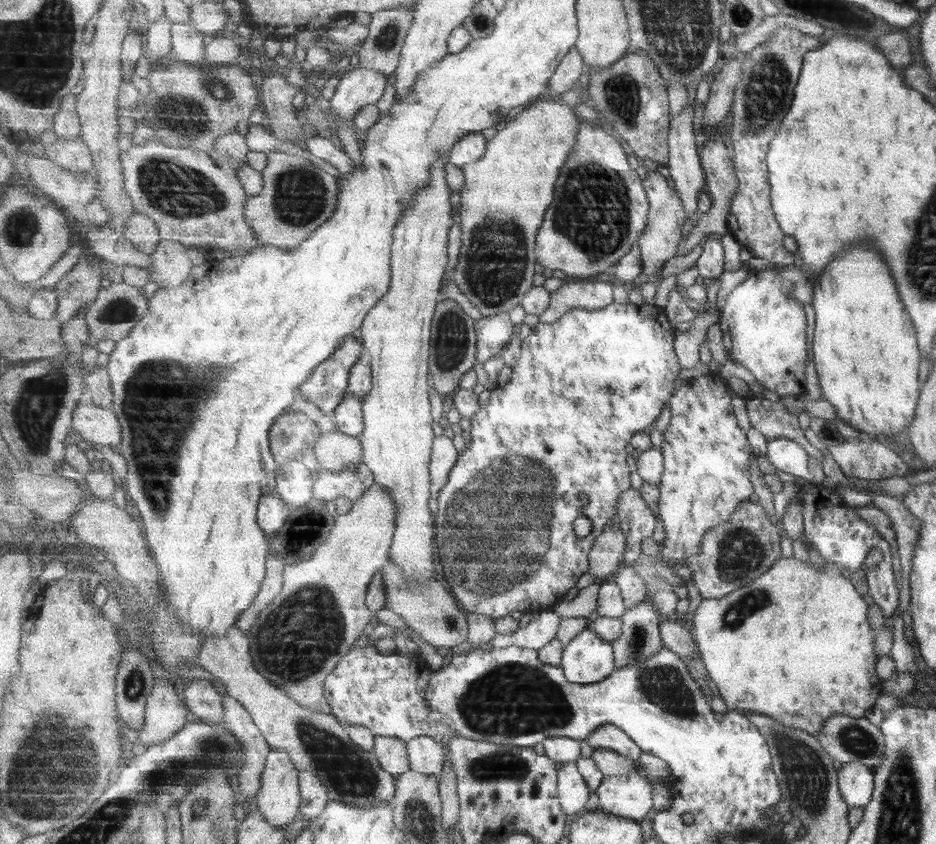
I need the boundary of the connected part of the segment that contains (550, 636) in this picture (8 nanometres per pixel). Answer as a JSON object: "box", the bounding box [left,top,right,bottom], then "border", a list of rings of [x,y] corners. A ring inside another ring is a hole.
{"box":[490,609,562,651],"border":[[[553,609],[540,611],[537,619],[530,621],[526,627],[520,628],[516,633],[512,635],[497,633],[490,647],[520,646],[540,651],[557,636],[561,621],[562,616],[559,616]]]}

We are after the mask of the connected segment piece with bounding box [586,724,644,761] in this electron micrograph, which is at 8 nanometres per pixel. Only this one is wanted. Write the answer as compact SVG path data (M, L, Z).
M605 724L599 727L586 742L595 750L605 748L613 750L630 760L640 760L644 751L639 745L622 729L614 724Z

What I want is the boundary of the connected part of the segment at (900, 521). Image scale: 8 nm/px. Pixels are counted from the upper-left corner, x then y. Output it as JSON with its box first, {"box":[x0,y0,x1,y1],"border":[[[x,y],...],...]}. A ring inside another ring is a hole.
{"box":[866,493,920,609],"border":[[[866,493],[871,497],[873,506],[882,510],[891,521],[893,530],[895,531],[895,562],[897,577],[897,587],[899,592],[899,609],[905,609],[908,605],[908,578],[909,578],[909,562],[913,558],[913,545],[920,529],[919,521],[905,508],[905,505],[899,501],[899,498],[891,495],[875,495],[874,493]]]}

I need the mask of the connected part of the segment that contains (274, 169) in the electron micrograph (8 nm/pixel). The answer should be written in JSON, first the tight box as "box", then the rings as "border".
{"box":[244,152,340,251],"border":[[[270,152],[262,175],[264,191],[260,195],[250,195],[244,212],[261,242],[291,251],[334,215],[340,194],[339,178],[321,170],[306,157]]]}

